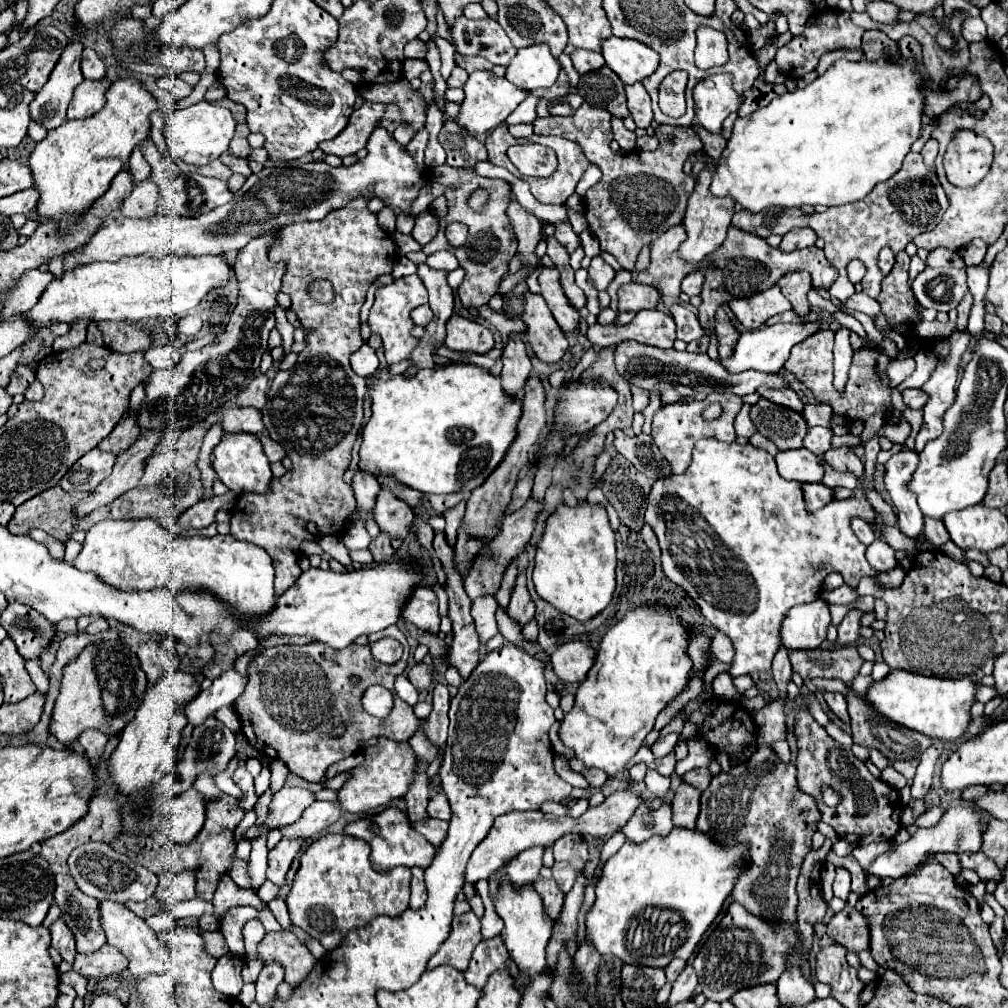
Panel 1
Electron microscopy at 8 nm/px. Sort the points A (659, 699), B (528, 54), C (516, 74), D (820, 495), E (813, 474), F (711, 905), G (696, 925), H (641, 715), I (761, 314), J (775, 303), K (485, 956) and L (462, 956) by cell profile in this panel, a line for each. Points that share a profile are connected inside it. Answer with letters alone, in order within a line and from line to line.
A H
B C
D
E
F G
I J
K
L

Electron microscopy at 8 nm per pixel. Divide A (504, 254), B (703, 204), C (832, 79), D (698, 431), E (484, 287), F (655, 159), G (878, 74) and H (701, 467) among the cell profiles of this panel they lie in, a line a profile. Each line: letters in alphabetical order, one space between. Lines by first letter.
A E
B
C G
D
F
H

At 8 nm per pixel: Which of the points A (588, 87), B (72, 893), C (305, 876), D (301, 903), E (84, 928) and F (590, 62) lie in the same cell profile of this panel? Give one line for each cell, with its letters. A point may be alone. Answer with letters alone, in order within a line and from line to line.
A
B E
C D
F

